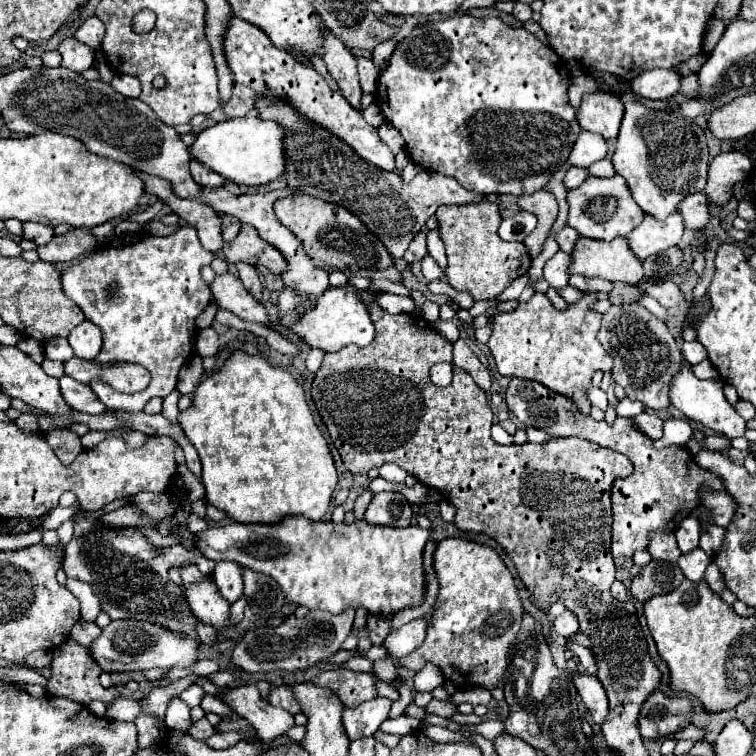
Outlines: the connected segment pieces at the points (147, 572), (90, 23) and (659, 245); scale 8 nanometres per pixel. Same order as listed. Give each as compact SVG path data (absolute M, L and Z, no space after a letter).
M81 519L75 521L73 539L65 547L63 567L69 577L81 579L95 587L93 591L101 599L101 609L111 619L141 619L189 637L197 637L195 625L199 619L189 611L181 587L169 581L167 569L191 561L203 573L213 573L215 563L207 561L207 557L203 557L203 553L197 549L187 549L183 545L165 549L165 553L159 557L153 553L155 549L157 547L151 545L139 531L109 529L101 525L99 519Z
M89 17L75 33L75 39L89 45L91 49L99 49L105 35L105 25L99 21L99 17Z
M675 211L663 221L655 221L655 217L645 217L643 223L627 235L627 241L631 251L641 261L645 261L649 255L655 255L677 245L679 239L683 237L683 231L685 231L683 215Z

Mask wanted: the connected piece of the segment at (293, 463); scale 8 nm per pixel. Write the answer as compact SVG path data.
M235 349L217 371L197 385L193 405L179 413L179 425L201 457L207 501L237 523L277 523L285 513L319 521L331 507L337 471L329 445L315 425L303 387L289 371L271 365L265 357Z

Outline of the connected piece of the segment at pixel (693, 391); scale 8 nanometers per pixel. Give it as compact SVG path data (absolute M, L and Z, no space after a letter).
M683 365L681 371L675 375L673 385L671 385L671 403L683 411L689 419L695 419L699 423L703 423L705 427L713 429L719 435L725 435L729 439L735 437L743 437L745 433L745 419L727 403L725 395L723 395L723 381L721 379L707 379L707 381L699 381L693 373L691 373L691 365Z

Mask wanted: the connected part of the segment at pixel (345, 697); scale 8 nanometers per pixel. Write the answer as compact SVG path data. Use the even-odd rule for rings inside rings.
M349 669L325 671L319 675L319 679L313 679L313 683L319 687L329 687L335 695L339 695L345 707L355 707L363 701L369 701L371 697L377 697L373 687L375 677Z

